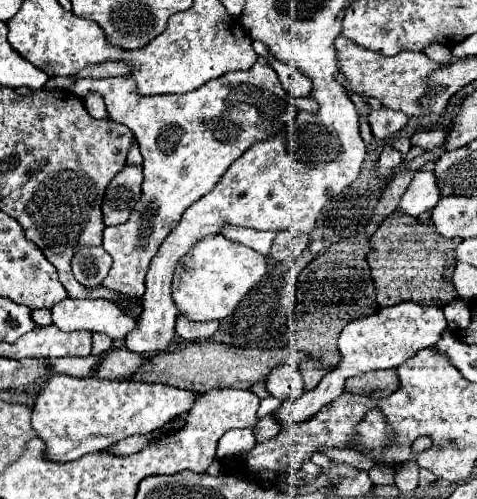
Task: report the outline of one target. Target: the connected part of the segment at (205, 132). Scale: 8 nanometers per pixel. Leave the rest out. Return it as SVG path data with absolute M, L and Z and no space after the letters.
M258 57L258 61L248 71L230 71L222 77L216 77L202 87L184 93L184 95L152 95L144 97L136 91L136 81L128 77L110 77L108 79L108 101L106 101L108 119L114 123L126 125L134 139L138 141L140 153L144 157L144 183L142 197L134 207L130 219L124 225L106 227L104 229L104 251L112 255L114 263L104 279L104 287L114 289L118 293L130 297L144 295L144 279L148 273L148 265L156 255L162 241L170 235L170 231L178 225L182 213L188 205L206 195L218 179L226 173L226 169L256 141L262 141L274 133L278 133L290 119L296 117L298 109L294 105L294 97L284 89L276 71L270 67L266 57Z

